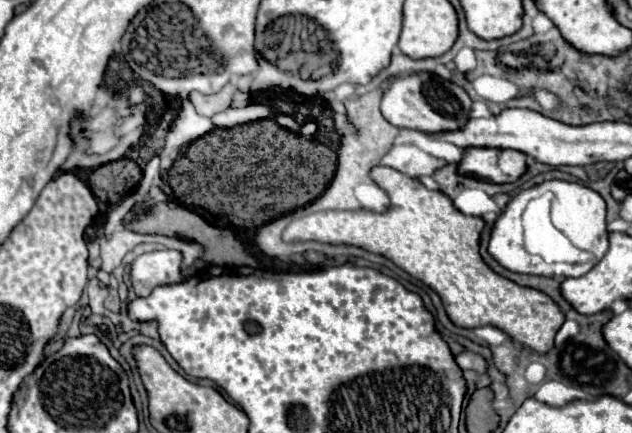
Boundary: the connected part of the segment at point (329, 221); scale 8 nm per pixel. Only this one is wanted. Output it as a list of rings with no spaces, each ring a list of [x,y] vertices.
[[[375,167],[371,177],[391,199],[387,213],[319,211],[291,221],[283,231],[283,239],[287,243],[317,241],[329,245],[355,245],[383,255],[411,277],[429,285],[441,297],[449,319],[457,327],[477,329],[493,325],[505,331],[513,341],[531,347],[537,353],[553,349],[555,335],[565,323],[565,315],[543,291],[517,285],[497,275],[483,261],[479,243],[485,221],[481,217],[463,215],[441,191],[431,191],[423,183],[389,167]]]

